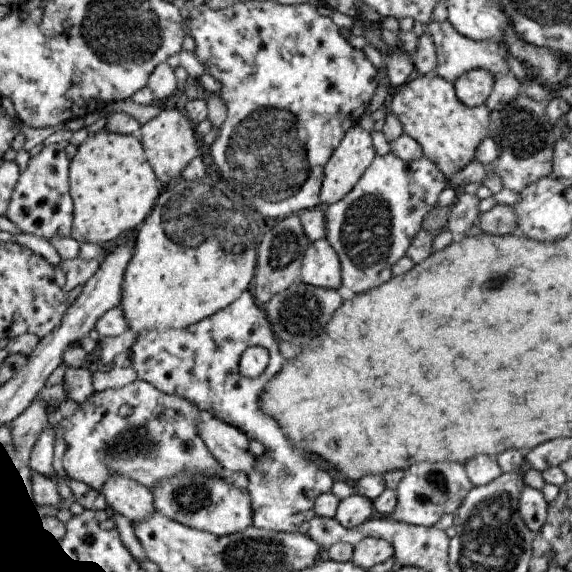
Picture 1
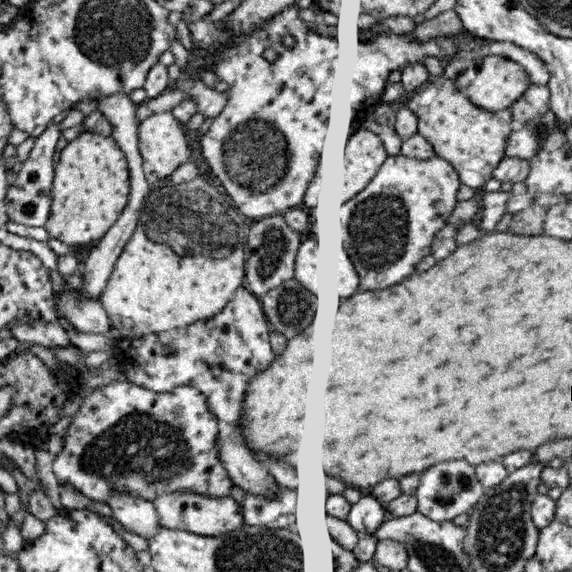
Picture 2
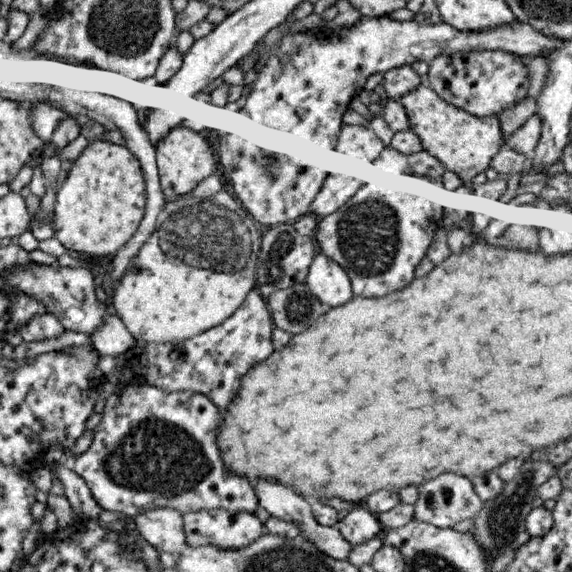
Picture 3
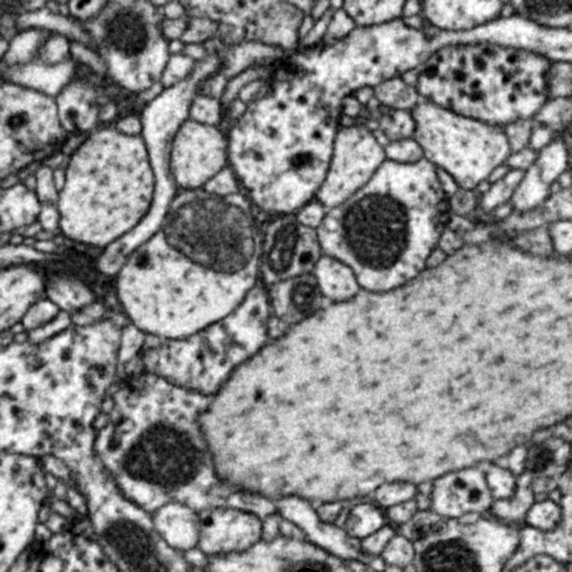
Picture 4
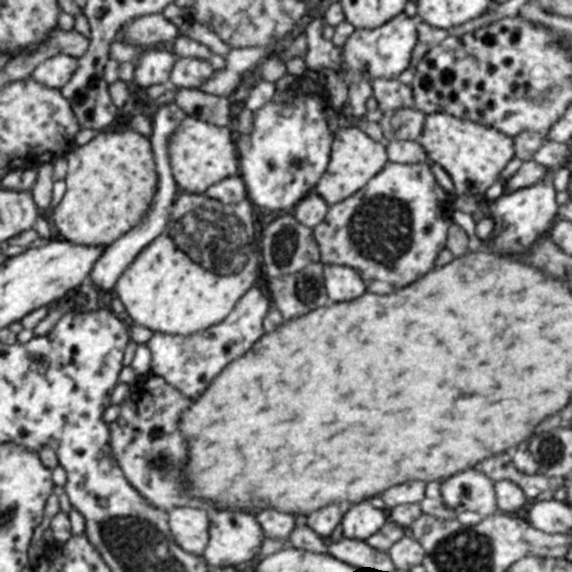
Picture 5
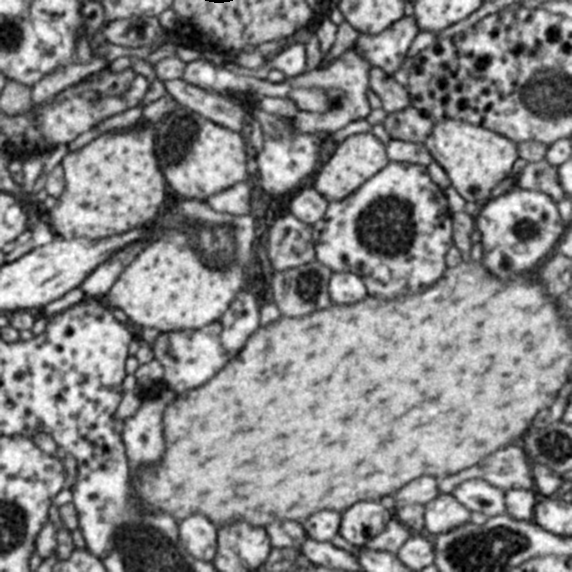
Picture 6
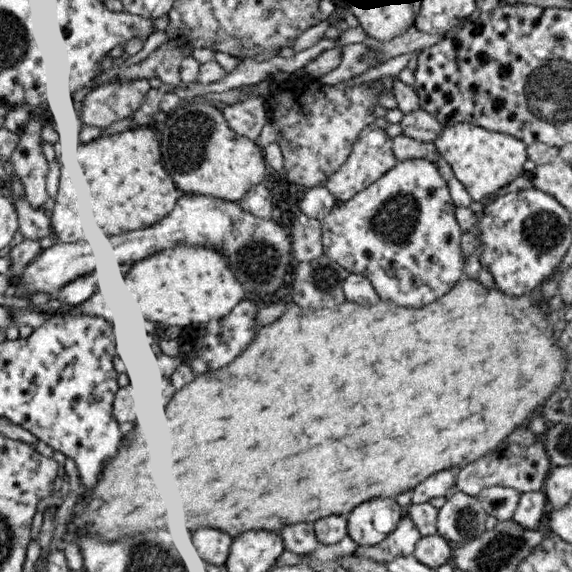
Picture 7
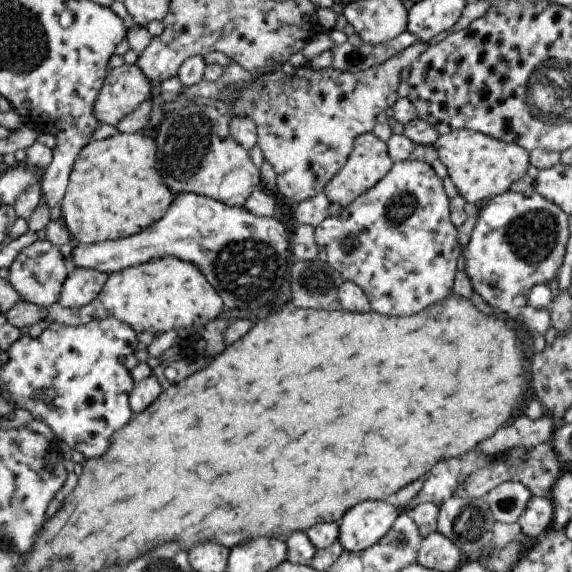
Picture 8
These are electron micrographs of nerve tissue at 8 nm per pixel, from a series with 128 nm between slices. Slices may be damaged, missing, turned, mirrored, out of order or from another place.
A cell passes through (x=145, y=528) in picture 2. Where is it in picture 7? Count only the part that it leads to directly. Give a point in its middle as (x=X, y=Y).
(x=211, y=545)

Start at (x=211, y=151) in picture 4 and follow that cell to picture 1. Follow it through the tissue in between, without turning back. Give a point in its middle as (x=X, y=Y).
(x=168, y=143)

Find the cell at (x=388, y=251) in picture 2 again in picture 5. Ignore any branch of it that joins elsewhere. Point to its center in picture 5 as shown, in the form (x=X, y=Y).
(x=389, y=233)

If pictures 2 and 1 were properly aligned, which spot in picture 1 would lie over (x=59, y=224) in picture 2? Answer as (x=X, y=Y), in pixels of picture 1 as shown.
(x=75, y=224)

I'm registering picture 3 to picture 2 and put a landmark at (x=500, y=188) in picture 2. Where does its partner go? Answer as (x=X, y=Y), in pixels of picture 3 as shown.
(x=483, y=182)

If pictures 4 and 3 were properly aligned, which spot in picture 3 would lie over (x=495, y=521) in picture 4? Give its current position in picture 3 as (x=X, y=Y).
(x=493, y=530)

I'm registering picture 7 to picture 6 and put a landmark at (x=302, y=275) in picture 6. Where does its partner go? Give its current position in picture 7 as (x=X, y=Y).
(x=315, y=271)

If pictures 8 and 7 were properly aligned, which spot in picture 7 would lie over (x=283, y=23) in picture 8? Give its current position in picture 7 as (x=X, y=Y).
(x=287, y=22)

